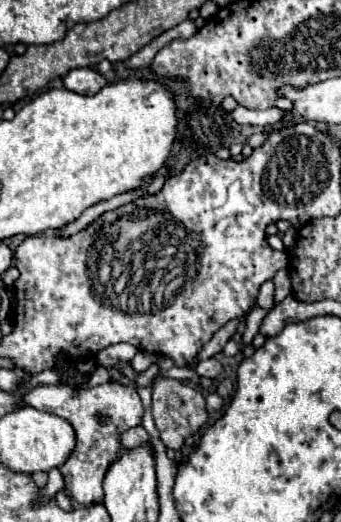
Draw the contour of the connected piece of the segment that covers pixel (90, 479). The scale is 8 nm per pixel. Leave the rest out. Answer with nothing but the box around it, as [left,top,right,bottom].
[20,382,142,506]

